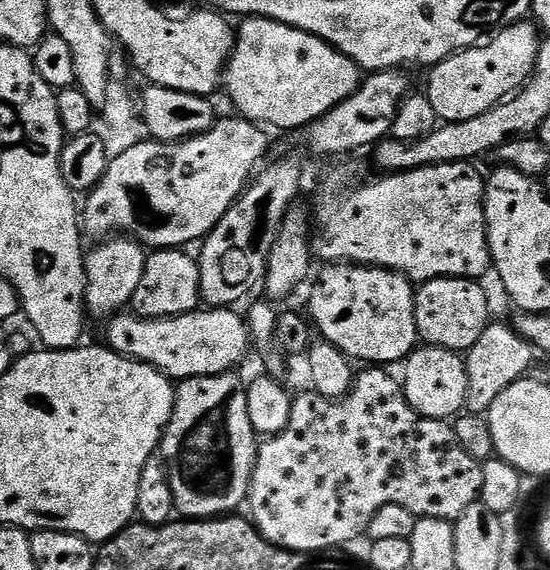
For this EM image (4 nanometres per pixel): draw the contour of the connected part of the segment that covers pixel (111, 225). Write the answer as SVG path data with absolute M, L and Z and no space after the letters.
M240 116L232 117L214 121L205 134L196 134L181 142L146 140L135 144L123 156L110 159L99 185L88 191L89 207L83 210L84 233L97 238L93 240L105 240L118 232L132 231L138 242L159 250L185 248L188 242L197 244L204 240L245 193L258 169L257 161L269 150L269 138L258 123Z

